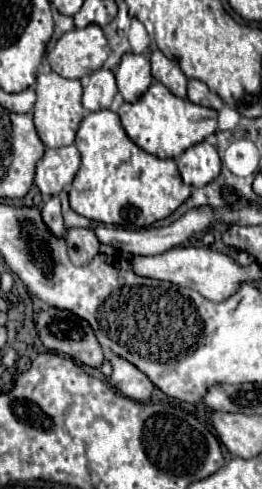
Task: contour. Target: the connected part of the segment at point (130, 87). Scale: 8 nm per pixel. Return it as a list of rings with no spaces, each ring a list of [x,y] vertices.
[[[124,54],[116,68],[116,84],[126,102],[136,102],[152,84],[150,60],[142,54]]]

